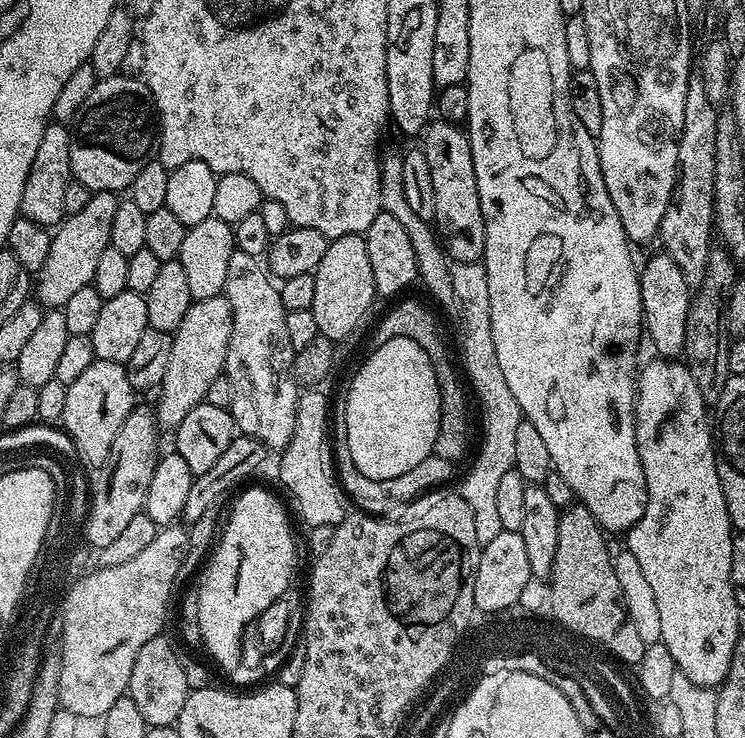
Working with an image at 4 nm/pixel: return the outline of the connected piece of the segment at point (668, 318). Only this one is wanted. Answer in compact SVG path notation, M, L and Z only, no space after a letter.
M663 250L649 258L639 269L642 310L644 311L643 331L656 347L655 355L660 358L676 358L684 351L686 342L686 314L692 305L693 293L683 278L677 262Z

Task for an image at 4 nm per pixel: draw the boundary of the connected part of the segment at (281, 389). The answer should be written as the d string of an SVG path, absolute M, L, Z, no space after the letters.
M235 250L230 256L229 272L226 273L226 286L222 294L230 302L232 314L230 346L227 347L224 363L224 375L233 390L229 412L241 435L254 437L271 451L283 451L293 434L300 390L293 378L295 348L287 333L286 311L282 306L279 287L270 279L267 269L256 256Z

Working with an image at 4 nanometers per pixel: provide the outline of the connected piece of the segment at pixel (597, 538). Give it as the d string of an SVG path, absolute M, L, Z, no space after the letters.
M573 502L563 509L558 522L558 551L554 553L554 566L550 583L555 593L556 612L572 628L585 632L588 637L612 639L620 624L622 589L612 565L613 553L608 552L606 533L590 514L586 505Z

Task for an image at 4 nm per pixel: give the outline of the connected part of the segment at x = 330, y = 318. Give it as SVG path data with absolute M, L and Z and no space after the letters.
M346 234L329 239L326 255L318 262L314 278L312 313L318 322L320 335L333 342L341 342L364 320L364 315L378 300L374 286L374 269L370 267L370 254L366 251L363 235Z

